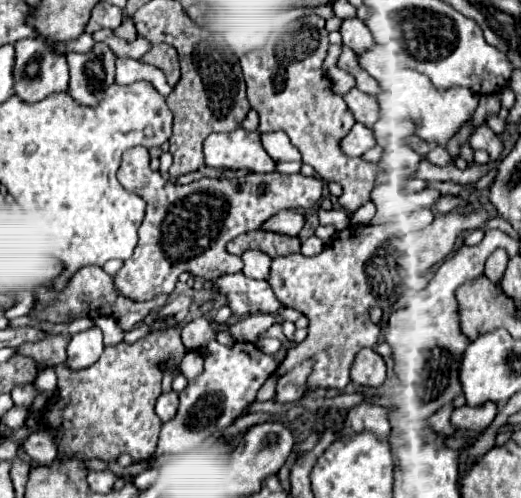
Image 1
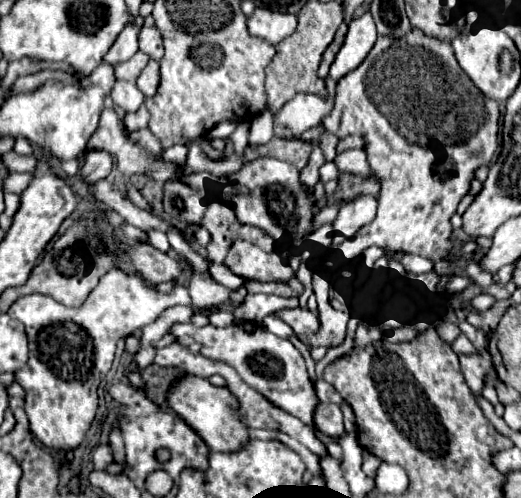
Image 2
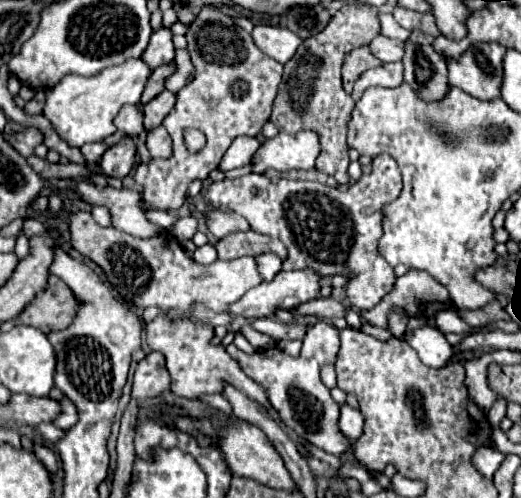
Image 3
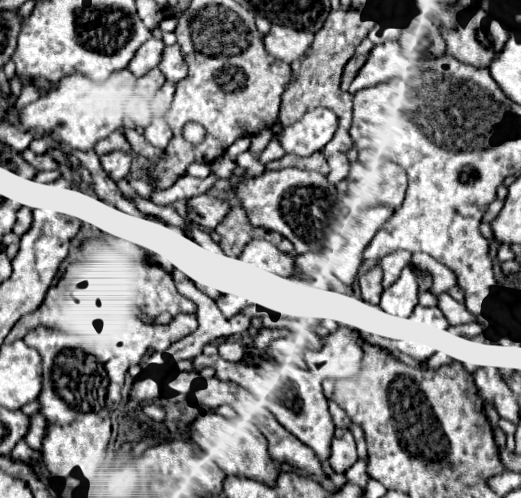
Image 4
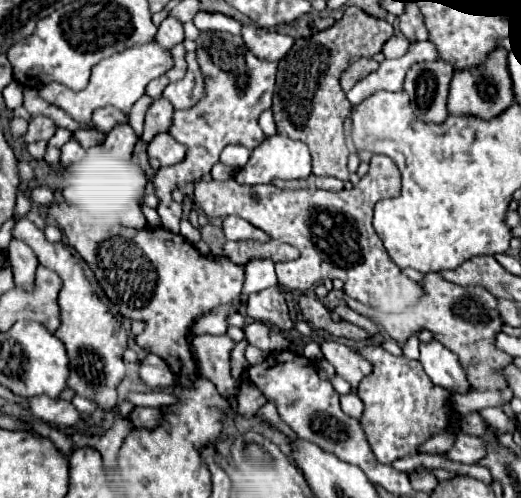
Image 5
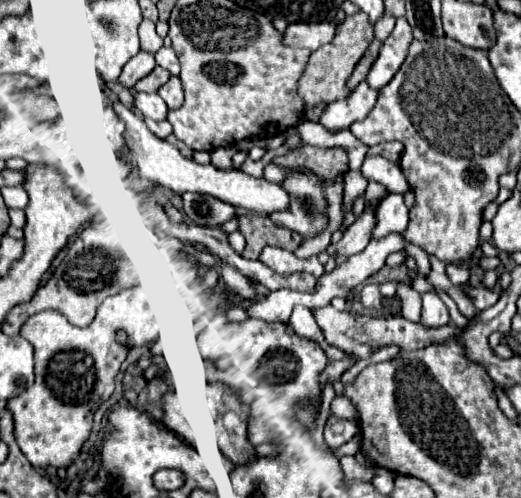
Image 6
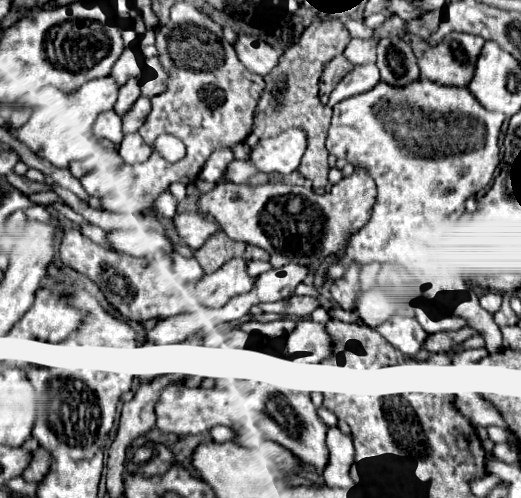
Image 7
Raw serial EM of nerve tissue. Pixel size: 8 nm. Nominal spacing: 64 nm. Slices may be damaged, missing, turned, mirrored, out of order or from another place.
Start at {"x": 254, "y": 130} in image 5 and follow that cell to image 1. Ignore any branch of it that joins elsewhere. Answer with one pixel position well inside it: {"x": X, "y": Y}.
{"x": 284, "y": 85}

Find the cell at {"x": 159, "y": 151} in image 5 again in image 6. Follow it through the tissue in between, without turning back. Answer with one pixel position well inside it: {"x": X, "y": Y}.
{"x": 161, "y": 129}

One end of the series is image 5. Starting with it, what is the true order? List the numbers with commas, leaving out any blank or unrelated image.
5, 1, 3, 7, 4, 2, 6

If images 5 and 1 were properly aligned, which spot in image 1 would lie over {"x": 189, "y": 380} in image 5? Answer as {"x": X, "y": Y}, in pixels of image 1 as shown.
{"x": 330, "y": 374}

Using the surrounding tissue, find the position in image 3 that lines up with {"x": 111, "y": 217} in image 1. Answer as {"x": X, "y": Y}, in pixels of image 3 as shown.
{"x": 408, "y": 223}

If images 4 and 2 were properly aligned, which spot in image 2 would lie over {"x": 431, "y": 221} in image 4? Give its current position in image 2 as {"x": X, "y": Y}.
{"x": 407, "y": 217}

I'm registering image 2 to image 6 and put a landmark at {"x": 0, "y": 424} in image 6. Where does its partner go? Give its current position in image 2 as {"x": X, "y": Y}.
{"x": 1, "y": 398}

